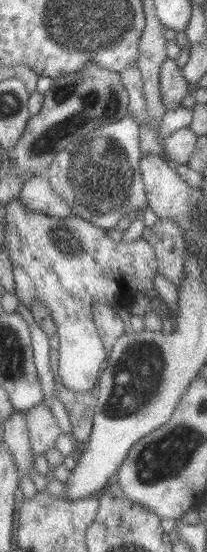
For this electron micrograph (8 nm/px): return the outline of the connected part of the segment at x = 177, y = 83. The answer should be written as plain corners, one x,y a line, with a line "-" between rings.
165,57
158,72
160,99
166,111
177,109
181,99
189,90
175,60

